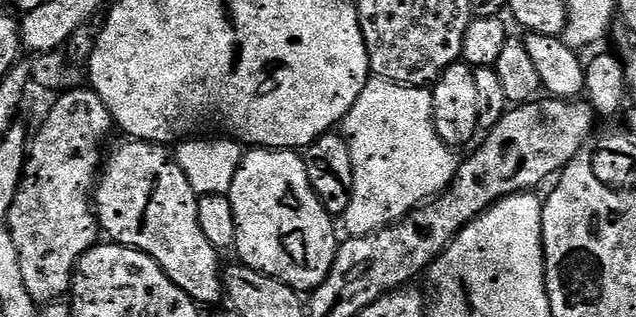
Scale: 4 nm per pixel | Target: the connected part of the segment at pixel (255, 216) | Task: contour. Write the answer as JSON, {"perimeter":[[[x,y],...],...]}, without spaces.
{"perimeter":[[[253,147],[241,158],[241,166],[231,183],[228,194],[231,207],[235,211],[235,227],[240,264],[251,267],[268,277],[279,279],[298,291],[318,289],[327,278],[337,254],[339,236],[333,230],[334,218],[319,203],[307,179],[305,158],[300,152],[288,149],[262,149]]]}

